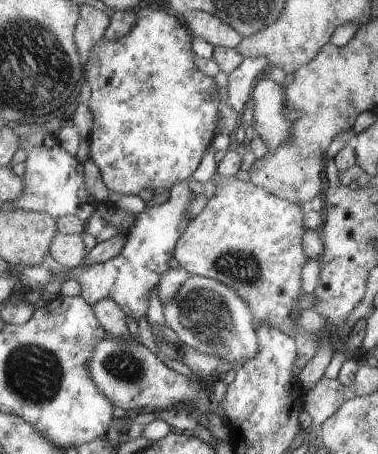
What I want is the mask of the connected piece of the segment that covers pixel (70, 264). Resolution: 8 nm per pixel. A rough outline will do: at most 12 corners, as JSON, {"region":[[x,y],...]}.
{"region":[[59,233],[51,256],[67,269],[89,254],[82,235]]}

